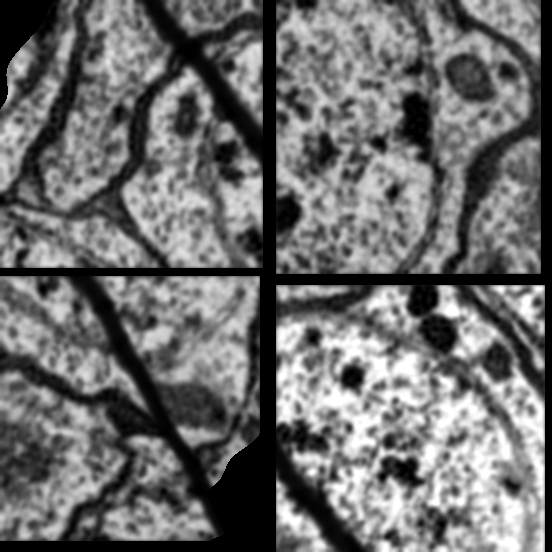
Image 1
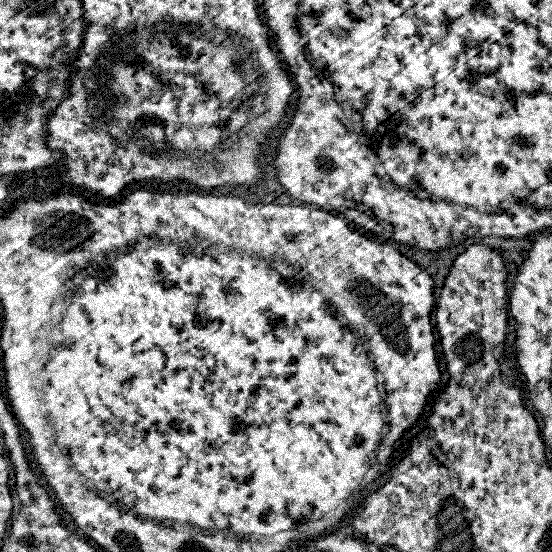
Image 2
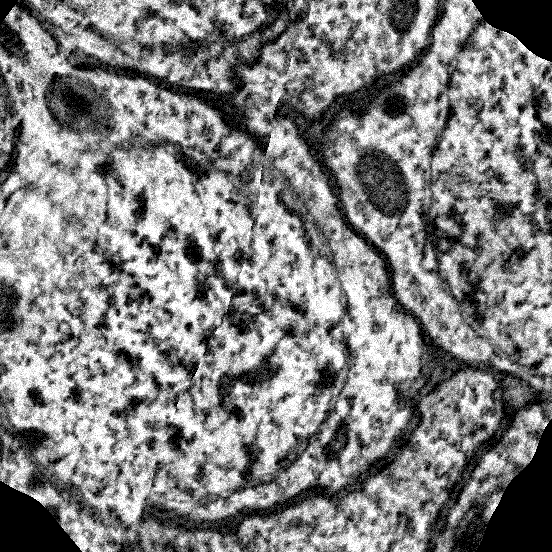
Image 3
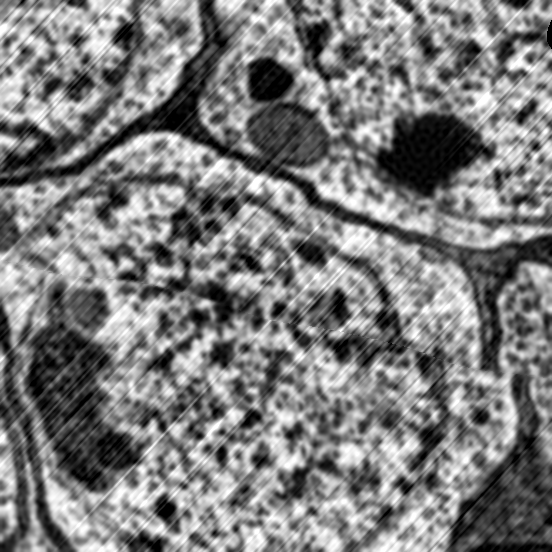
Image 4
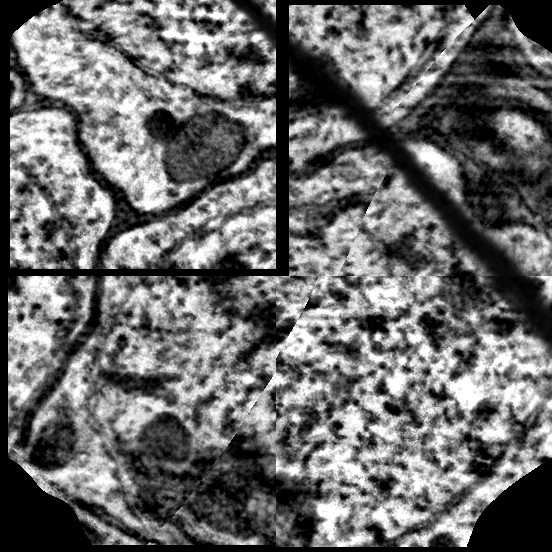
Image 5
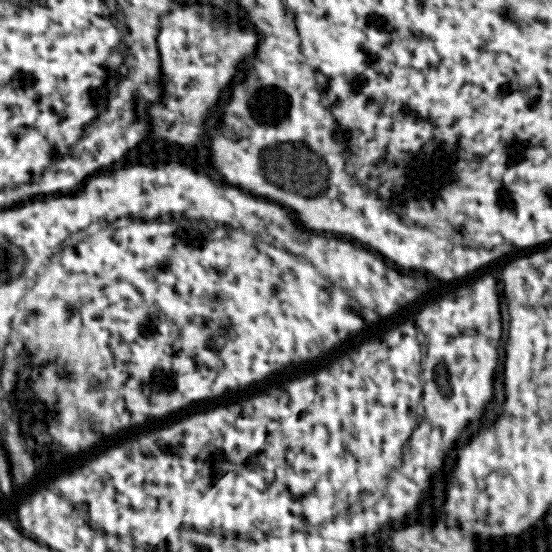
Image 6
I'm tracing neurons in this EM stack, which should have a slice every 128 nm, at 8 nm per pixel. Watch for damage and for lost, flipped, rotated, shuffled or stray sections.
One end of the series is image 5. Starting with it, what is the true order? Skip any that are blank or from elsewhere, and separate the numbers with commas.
5, 4, 6, 3, 1, 2

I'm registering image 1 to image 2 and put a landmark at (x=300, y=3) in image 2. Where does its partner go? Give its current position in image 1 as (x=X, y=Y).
(x=424, y=235)

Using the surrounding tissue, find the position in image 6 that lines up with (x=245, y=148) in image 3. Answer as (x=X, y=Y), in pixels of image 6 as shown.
(x=159, y=197)

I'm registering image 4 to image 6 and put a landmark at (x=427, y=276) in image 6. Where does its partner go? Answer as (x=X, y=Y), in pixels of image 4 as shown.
(x=417, y=243)

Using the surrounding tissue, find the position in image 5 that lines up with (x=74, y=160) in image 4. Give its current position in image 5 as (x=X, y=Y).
(x=76, y=327)

